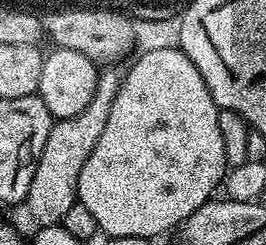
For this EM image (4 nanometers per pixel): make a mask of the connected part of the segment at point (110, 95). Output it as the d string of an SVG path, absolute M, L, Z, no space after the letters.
M115 68L108 69L99 74L96 79L96 90L90 103L86 103L84 111L78 111L73 117L59 118L53 124L50 135L46 135L46 147L42 147L42 155L38 159L38 167L34 171L34 183L30 183L30 191L26 208L30 216L36 220L37 226L59 225L64 220L66 211L70 211L72 205L77 204L76 184L78 175L90 159L90 151L94 151L94 143L98 135L102 135L102 127L106 127L106 119L110 113L110 107L118 91L122 80L121 74L115 73Z

